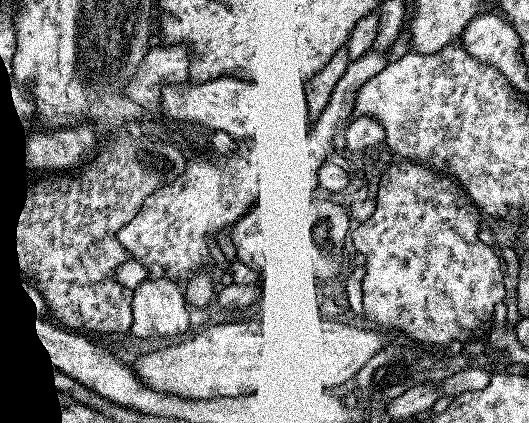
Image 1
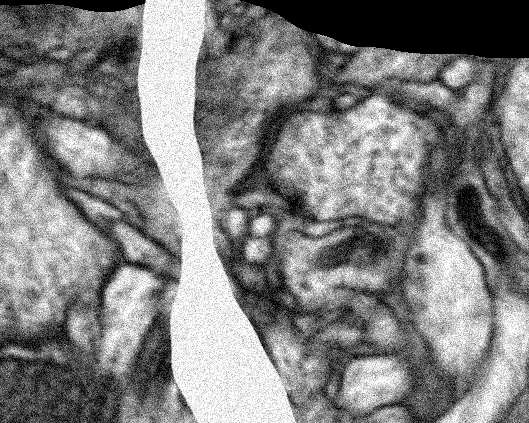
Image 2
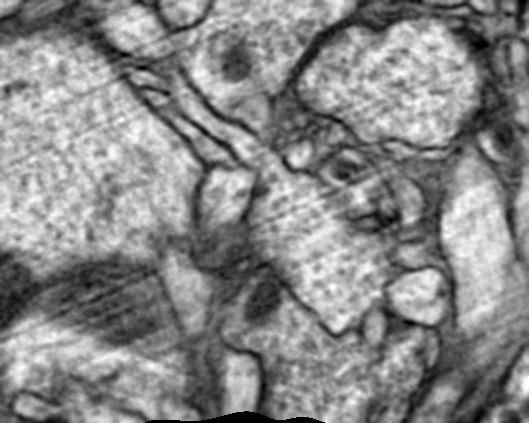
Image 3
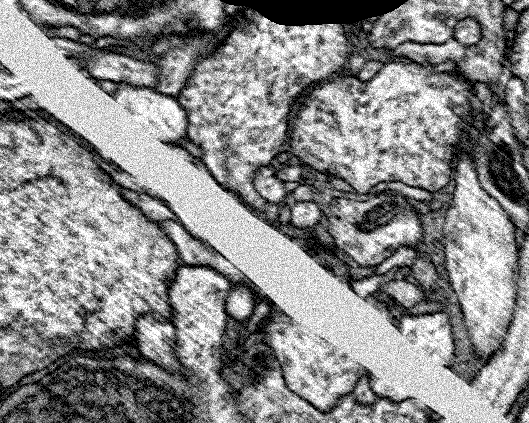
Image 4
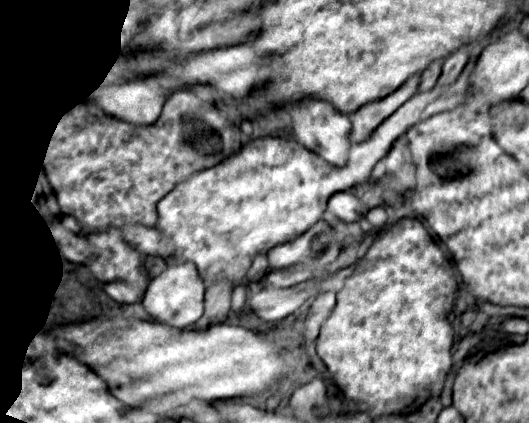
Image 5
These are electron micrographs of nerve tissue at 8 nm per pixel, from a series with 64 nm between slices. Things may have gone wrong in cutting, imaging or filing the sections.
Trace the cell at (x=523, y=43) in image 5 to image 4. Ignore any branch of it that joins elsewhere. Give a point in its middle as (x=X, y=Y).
(x=162, y=118)

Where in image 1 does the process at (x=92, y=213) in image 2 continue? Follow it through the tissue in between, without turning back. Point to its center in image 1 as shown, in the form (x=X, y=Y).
(x=363, y=35)

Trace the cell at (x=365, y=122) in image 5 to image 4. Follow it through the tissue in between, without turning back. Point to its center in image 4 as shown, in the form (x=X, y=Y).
(x=192, y=252)

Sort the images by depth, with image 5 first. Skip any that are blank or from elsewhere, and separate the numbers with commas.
5, 3, 1, 4, 2

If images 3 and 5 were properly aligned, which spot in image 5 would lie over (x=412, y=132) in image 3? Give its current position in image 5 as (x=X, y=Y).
(x=338, y=322)

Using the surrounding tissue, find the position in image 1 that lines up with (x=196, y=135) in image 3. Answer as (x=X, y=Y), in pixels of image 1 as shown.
(x=334, y=71)

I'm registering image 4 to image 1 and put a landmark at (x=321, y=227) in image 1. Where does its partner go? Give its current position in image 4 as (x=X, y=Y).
(x=355, y=219)

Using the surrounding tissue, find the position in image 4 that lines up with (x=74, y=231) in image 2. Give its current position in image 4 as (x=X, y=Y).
(x=137, y=233)

